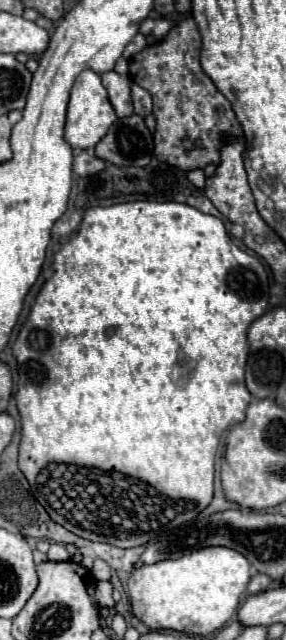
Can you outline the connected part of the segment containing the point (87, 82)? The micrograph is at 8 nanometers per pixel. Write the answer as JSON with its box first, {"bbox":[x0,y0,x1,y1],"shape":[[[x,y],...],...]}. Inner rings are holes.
{"bbox":[64,69,116,149],"shape":[[[86,69],[76,77],[76,83],[70,91],[70,103],[68,103],[68,115],[66,115],[66,127],[64,127],[64,139],[72,149],[90,149],[94,147],[108,131],[108,127],[116,121],[116,113],[108,101],[108,93],[100,81],[100,75]]]}

